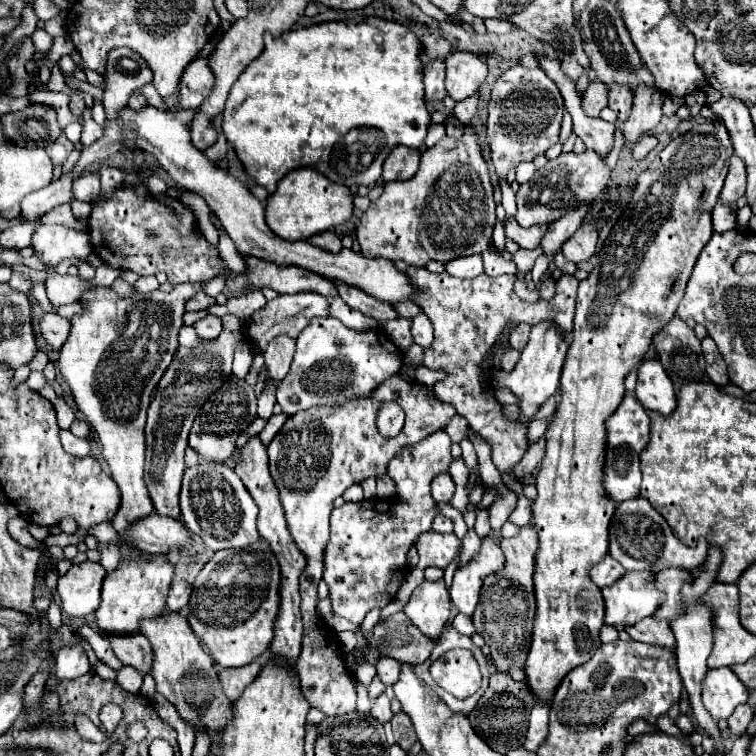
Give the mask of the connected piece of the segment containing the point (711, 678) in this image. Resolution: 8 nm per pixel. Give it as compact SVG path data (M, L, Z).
M731 668L707 670L703 680L703 704L715 720L731 716L731 712L743 702L747 702L747 688Z

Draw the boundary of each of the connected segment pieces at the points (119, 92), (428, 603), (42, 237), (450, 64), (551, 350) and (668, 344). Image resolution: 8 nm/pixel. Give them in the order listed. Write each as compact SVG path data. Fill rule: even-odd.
M115 48L115 52L109 52L105 82L107 90L103 95L103 106L106 118L117 122L119 112L127 106L133 90L151 82L151 72L145 60L131 48Z
M443 580L423 582L421 586L417 586L405 606L405 614L411 624L419 628L427 638L437 640L451 614L451 600Z
M39 226L33 236L35 256L49 266L57 266L61 260L85 258L93 252L93 244L87 232L77 232L69 226Z
M455 52L445 60L447 66L447 96L461 102L479 92L487 78L487 62L475 54Z
M541 320L539 324L531 328L529 342L523 348L517 366L511 372L497 372L493 378L493 386L509 388L513 394L517 394L521 400L519 408L521 408L523 418L531 418L539 410L539 406L557 392L567 350L569 350L569 344L563 336L563 330L555 324L555 320Z
M673 318L665 328L661 328L655 334L653 346L675 386L707 380L701 340L683 320Z

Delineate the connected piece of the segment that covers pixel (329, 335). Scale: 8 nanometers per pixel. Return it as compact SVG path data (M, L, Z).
M315 318L299 334L289 374L277 388L277 404L287 416L311 406L341 404L343 400L369 396L377 384L401 370L401 352L379 330L357 332L335 318Z

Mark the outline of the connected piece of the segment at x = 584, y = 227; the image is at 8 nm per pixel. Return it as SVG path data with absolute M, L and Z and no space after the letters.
M581 224L581 228L563 244L563 256L569 262L585 262L595 254L597 248L597 228L593 224Z

